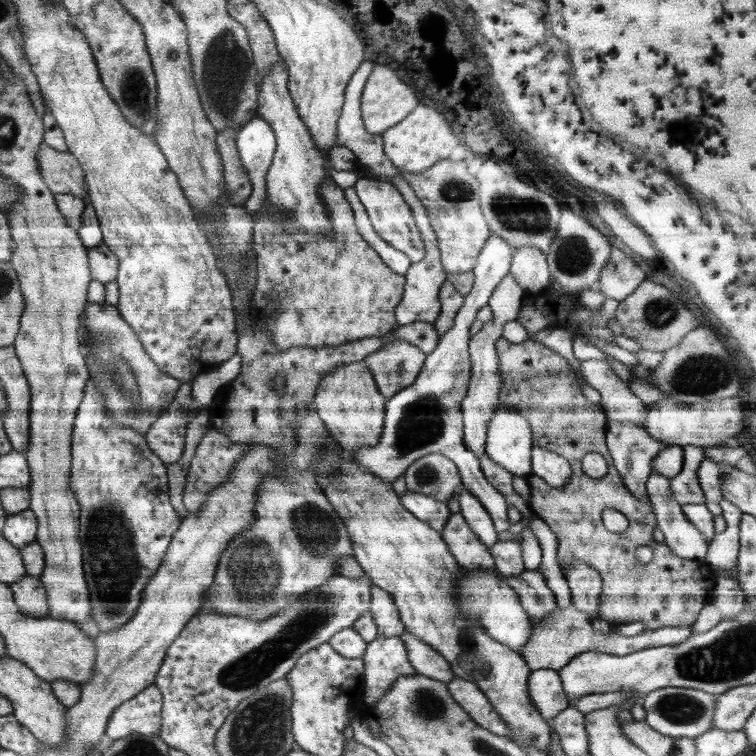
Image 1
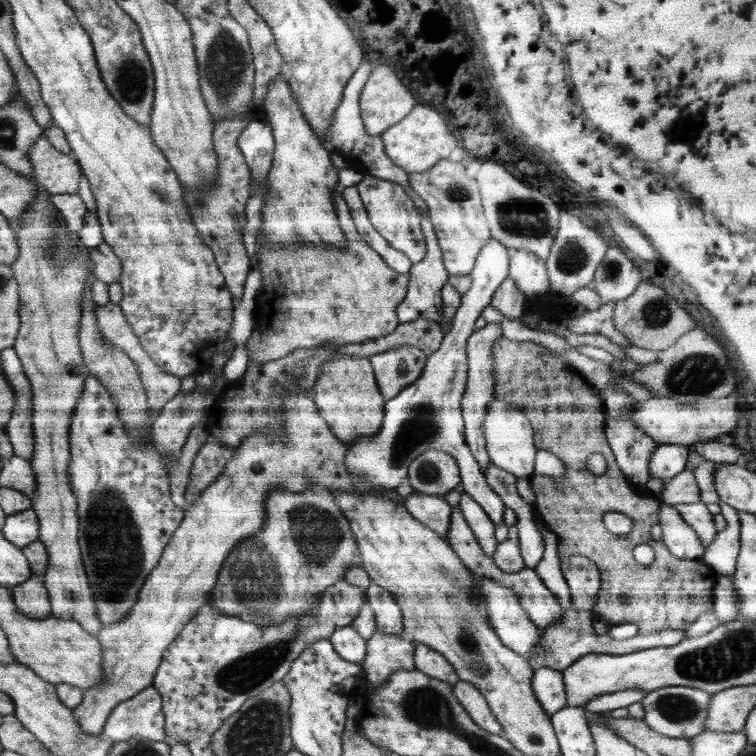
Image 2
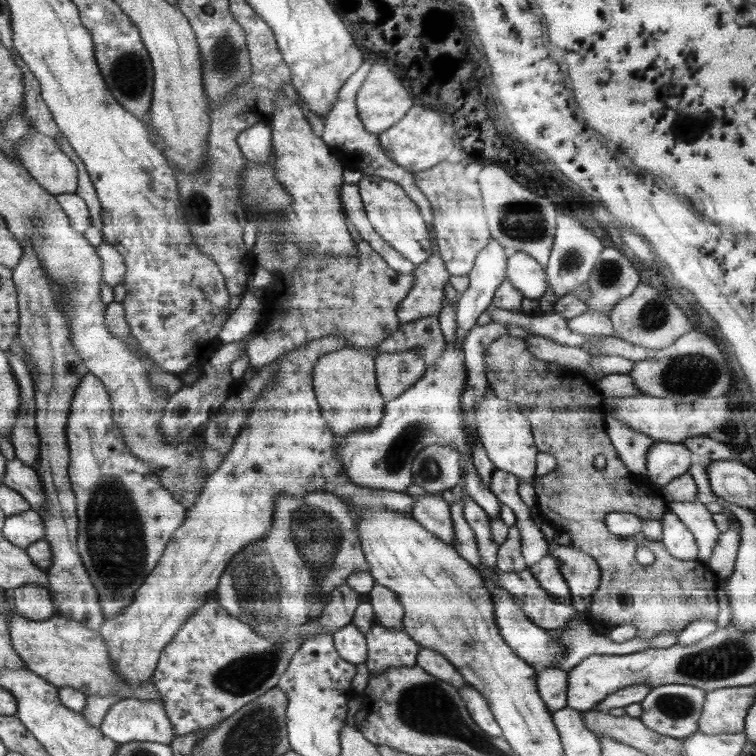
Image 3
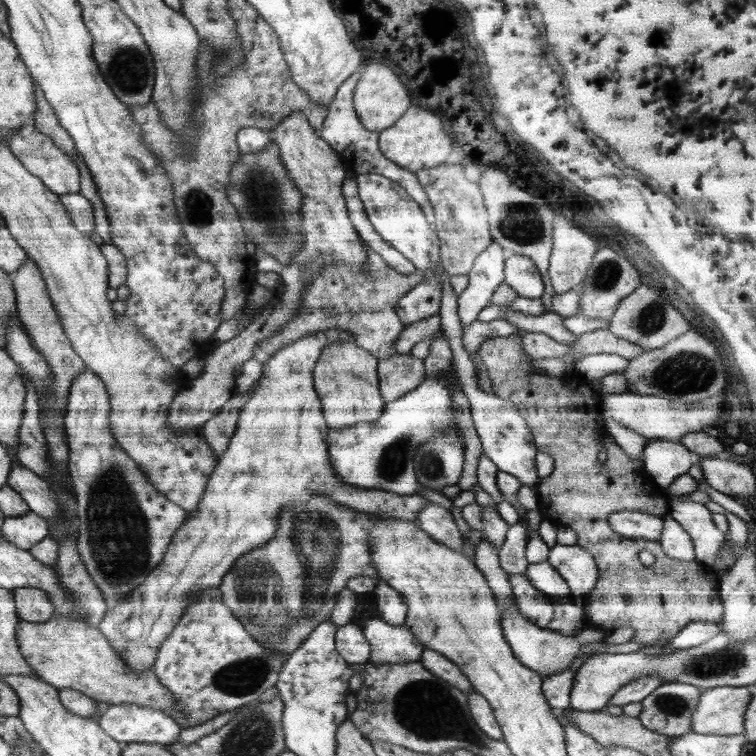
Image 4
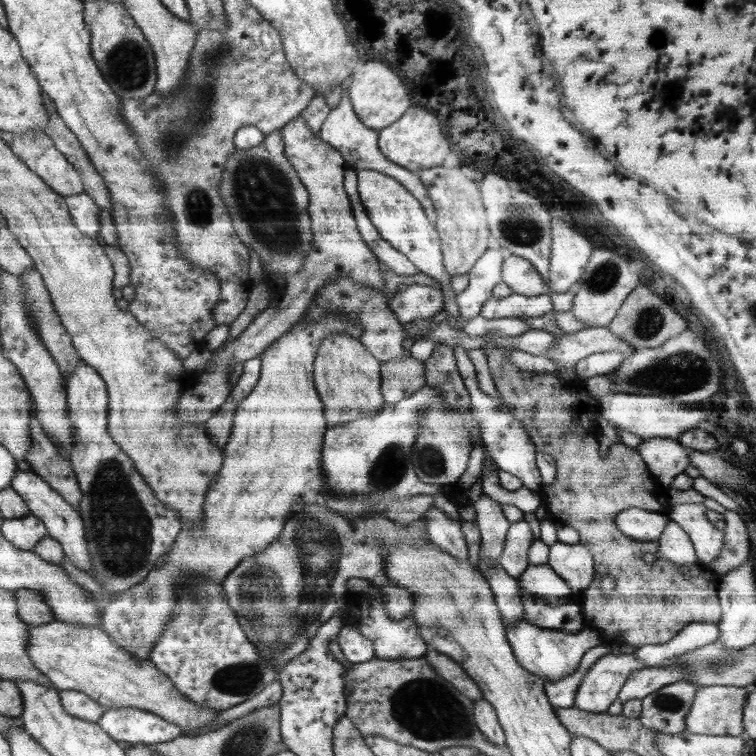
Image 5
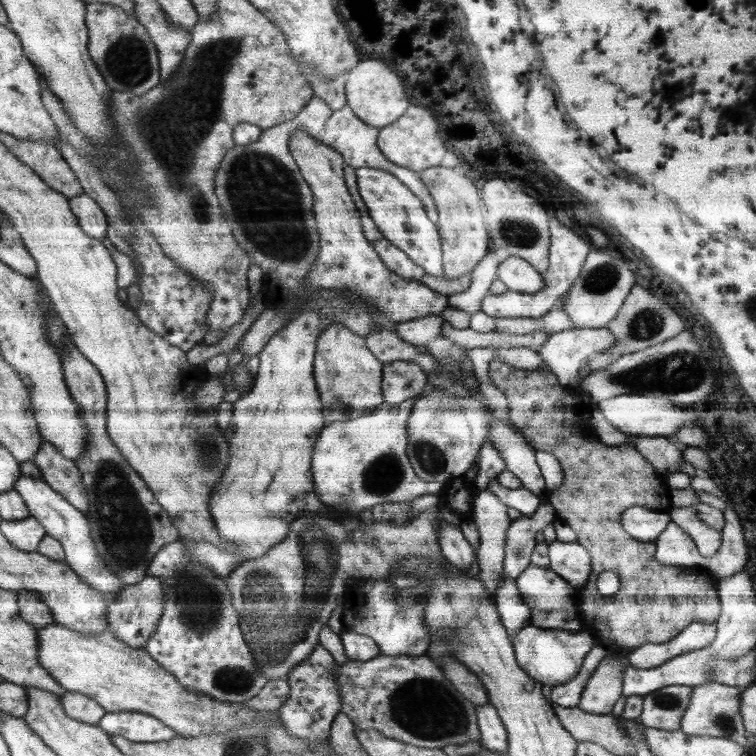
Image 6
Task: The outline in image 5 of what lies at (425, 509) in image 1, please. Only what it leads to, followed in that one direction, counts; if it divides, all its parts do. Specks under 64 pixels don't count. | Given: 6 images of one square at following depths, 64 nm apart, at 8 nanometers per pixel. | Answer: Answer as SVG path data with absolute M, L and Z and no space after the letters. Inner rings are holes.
M431 507L422 519L426 519L426 533L430 542L452 558L468 559L468 544L462 533L461 522L449 518L440 509Z

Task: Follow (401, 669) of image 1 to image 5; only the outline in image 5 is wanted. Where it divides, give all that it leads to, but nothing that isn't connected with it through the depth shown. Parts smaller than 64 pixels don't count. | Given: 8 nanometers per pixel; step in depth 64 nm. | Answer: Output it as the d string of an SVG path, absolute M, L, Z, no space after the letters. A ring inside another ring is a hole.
M374 585L364 592L348 593L344 599L345 625L354 628L361 636L374 645L375 660L418 659L424 656L430 646L421 638L419 627L415 624L414 615L406 615L403 620L393 620L387 612L383 600L382 585Z

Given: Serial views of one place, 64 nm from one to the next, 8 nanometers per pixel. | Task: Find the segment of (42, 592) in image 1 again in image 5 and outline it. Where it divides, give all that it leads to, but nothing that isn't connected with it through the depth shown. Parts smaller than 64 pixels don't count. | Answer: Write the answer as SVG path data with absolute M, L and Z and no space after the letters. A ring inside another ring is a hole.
M22 588L16 594L18 615L30 626L41 626L55 620L44 600L44 594L28 588Z

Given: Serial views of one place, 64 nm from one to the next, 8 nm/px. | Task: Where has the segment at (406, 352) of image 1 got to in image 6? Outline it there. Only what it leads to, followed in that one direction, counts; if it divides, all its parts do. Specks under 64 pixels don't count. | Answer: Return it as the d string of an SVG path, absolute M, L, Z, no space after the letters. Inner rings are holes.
M396 360L390 364L384 363L381 380L383 402L393 406L403 404L422 393L427 380L427 373L416 362Z

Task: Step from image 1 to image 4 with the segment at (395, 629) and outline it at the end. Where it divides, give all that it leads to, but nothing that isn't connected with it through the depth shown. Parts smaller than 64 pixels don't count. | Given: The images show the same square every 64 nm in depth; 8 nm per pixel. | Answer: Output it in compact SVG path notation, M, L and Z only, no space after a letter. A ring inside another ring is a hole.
M384 582L377 583L374 592L370 594L377 614L391 626L401 626L408 615L408 606L404 596Z

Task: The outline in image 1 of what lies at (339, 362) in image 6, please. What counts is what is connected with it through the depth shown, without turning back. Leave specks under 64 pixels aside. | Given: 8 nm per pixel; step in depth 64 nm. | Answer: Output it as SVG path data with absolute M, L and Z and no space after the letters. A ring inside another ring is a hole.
M363 360L344 363L322 378L314 395L314 409L336 443L349 455L360 447L376 445L382 435L388 399L378 390L373 377L372 371Z

